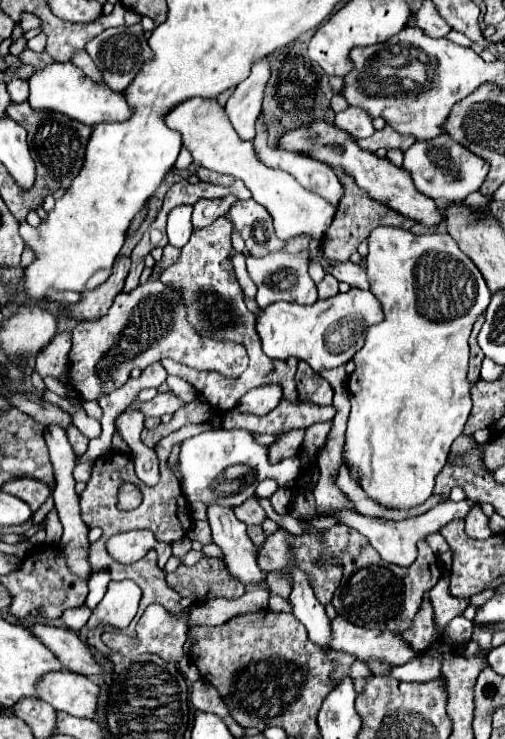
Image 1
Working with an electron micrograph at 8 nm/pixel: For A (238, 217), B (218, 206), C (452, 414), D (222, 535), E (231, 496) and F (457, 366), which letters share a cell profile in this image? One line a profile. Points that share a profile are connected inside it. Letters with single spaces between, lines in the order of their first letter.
A
B
C F
D
E

